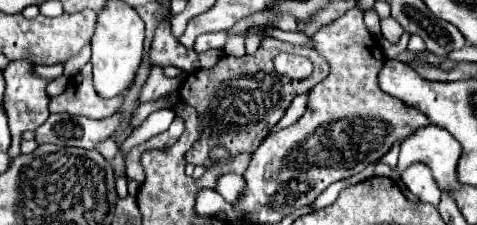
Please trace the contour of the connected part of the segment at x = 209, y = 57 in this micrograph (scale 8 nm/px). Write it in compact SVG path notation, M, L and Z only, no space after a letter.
M215 49L203 51L203 53L199 53L199 63L201 63L203 69L209 69L209 67L213 67L215 61L219 61L223 55L225 55L223 51L215 51Z

